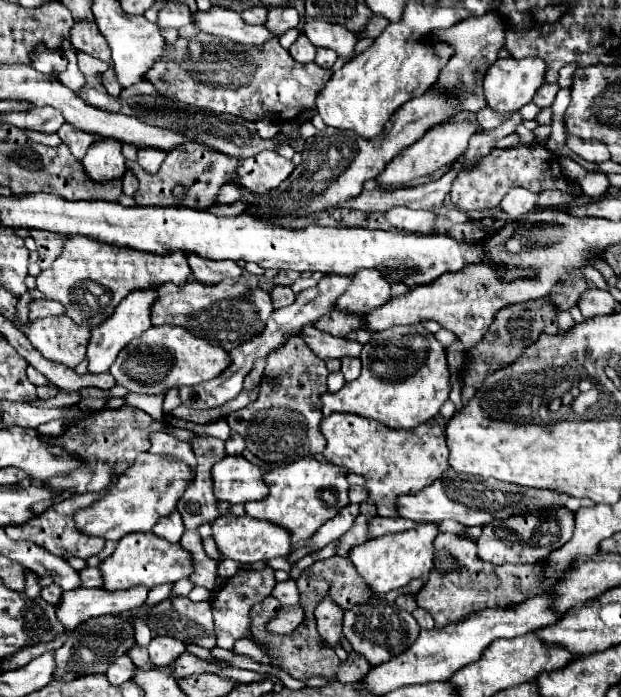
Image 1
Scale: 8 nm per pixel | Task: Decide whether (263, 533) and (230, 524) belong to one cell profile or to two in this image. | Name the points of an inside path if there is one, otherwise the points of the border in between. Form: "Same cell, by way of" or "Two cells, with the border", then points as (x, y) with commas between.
Same cell, by way of (252, 534)

